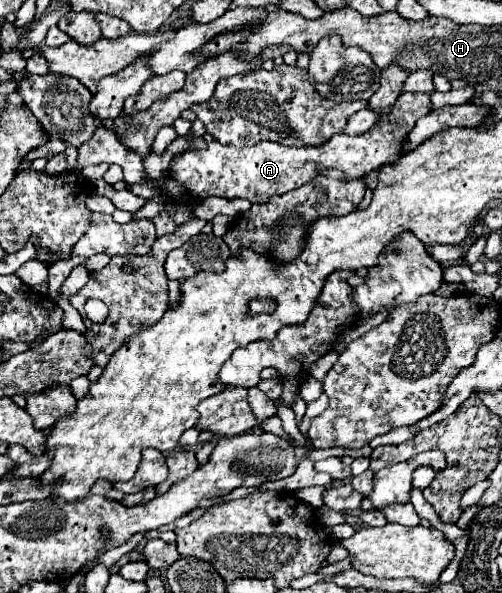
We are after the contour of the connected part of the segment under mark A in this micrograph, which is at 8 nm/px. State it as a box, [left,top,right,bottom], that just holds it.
[170,92,430,204]

